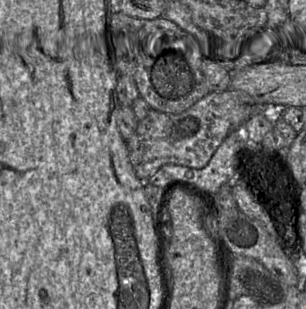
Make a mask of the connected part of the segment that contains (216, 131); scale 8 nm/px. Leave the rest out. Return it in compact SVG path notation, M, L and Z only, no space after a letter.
M227 88L223 91L210 92L181 113L164 113L150 109L146 117L138 122L134 134L126 140L129 160L135 175L143 182L147 181L165 164L175 164L195 169L205 167L227 135L243 125L254 113L262 112L262 105L262 99L253 98L252 95L243 91Z

